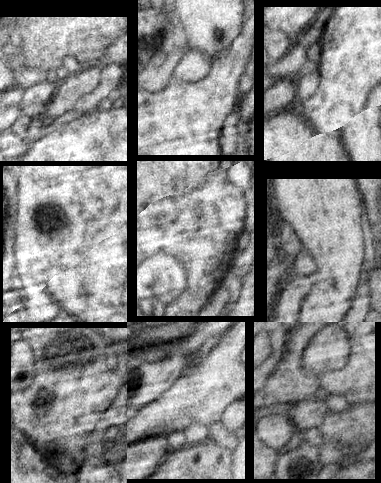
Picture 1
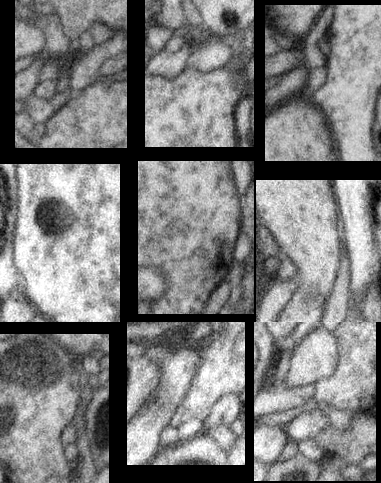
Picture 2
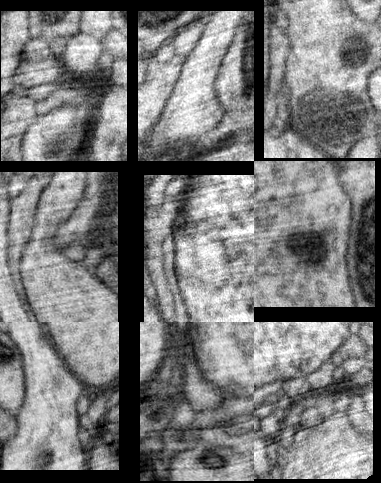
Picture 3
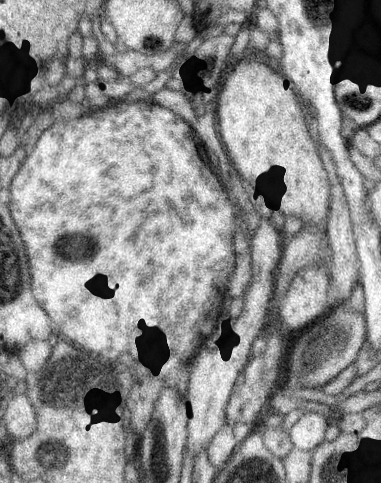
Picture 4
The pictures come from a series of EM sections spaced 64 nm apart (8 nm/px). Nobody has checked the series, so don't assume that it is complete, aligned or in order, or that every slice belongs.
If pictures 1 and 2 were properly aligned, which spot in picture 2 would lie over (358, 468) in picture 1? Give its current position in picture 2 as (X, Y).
(350, 476)

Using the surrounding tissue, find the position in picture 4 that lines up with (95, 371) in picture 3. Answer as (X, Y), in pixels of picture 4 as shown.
(262, 81)

